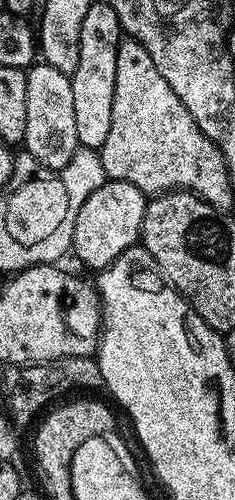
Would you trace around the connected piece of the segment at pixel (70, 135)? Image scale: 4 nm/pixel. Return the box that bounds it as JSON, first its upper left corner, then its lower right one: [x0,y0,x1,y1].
[25,62,79,172]

